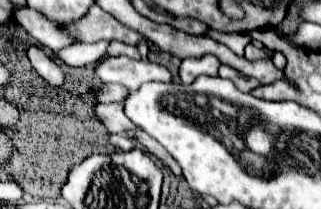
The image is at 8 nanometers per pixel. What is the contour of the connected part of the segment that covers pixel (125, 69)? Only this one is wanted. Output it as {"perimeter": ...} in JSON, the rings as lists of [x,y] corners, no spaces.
{"perimeter":[[[106,57],[98,63],[96,75],[104,83],[120,83],[128,87],[130,91],[140,89],[142,83],[148,81],[160,81],[160,83],[170,83],[172,75],[166,67],[152,63],[152,61],[130,61],[126,57]]]}

